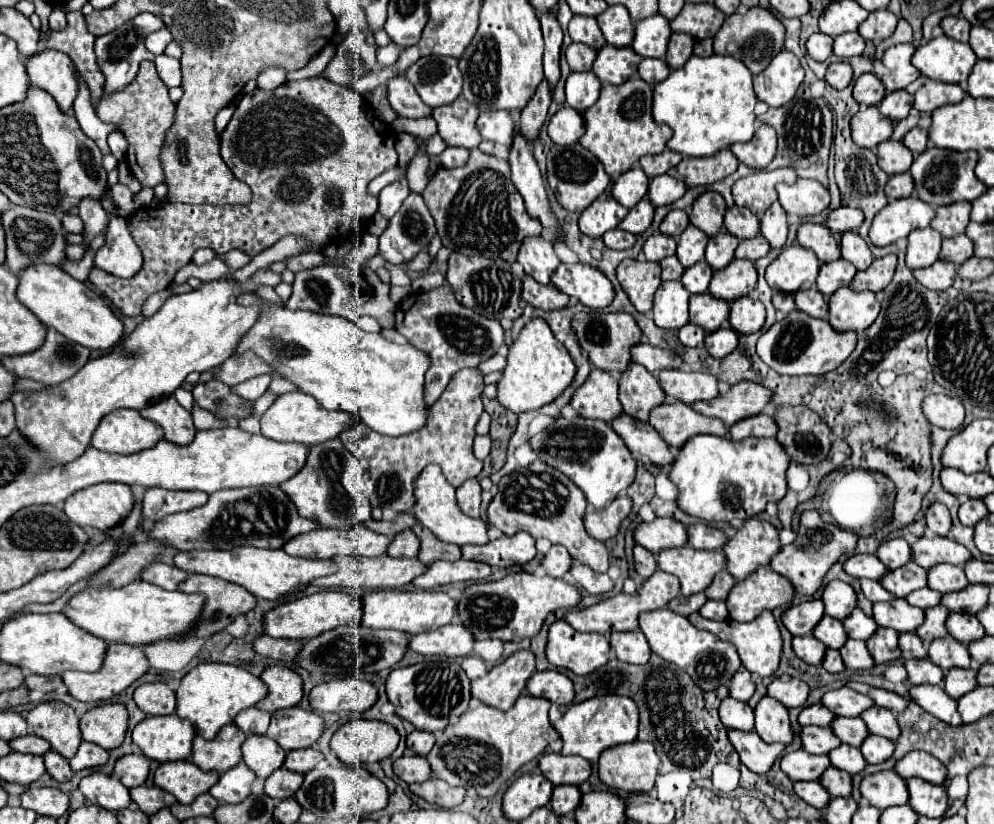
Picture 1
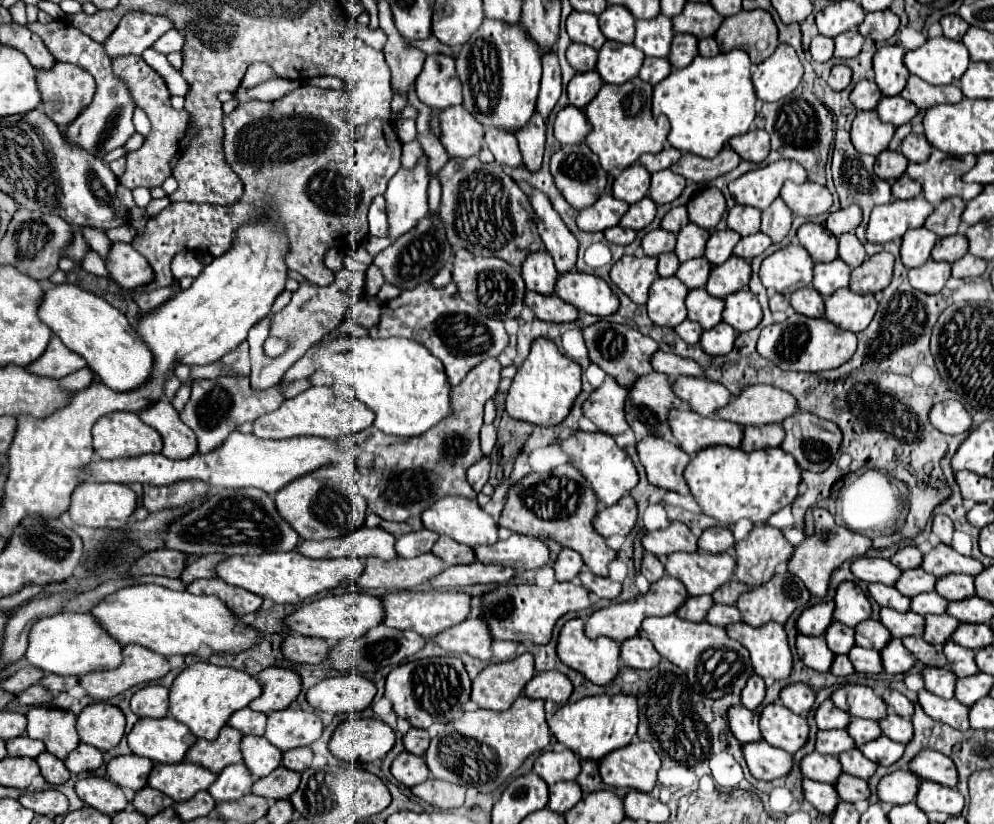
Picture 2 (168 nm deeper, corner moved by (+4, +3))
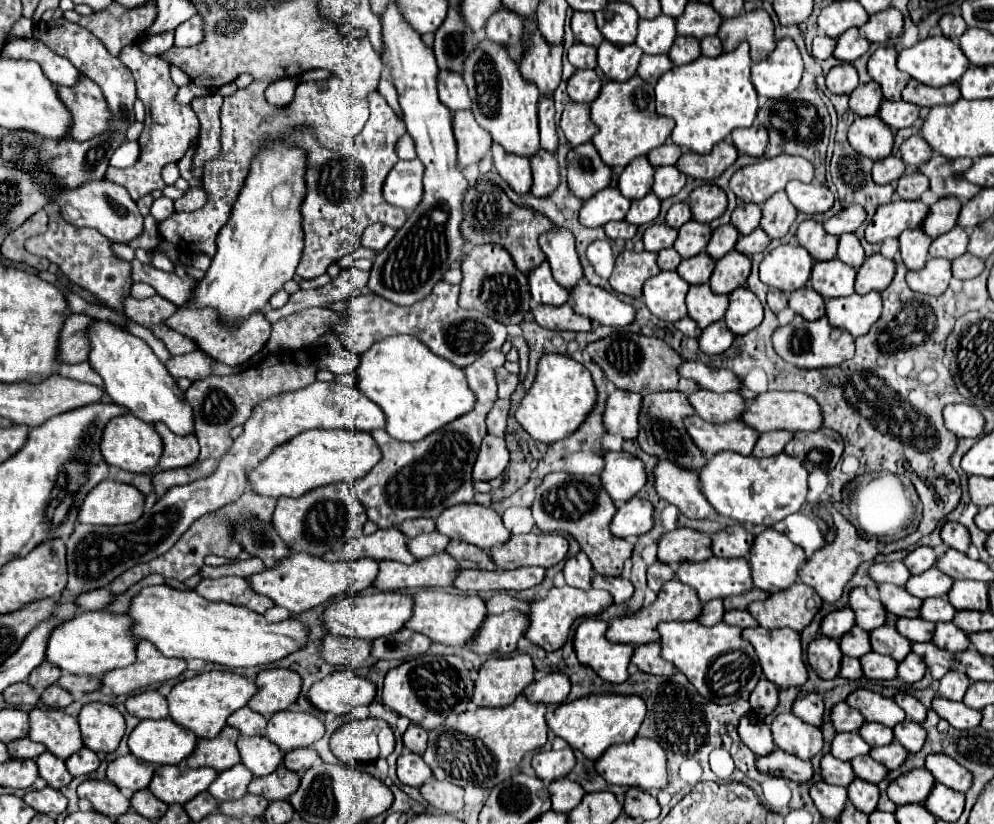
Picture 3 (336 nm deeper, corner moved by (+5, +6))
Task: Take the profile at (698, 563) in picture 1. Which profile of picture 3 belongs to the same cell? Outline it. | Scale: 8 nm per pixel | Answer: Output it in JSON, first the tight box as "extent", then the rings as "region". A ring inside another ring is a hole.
{"extent":[676,557,754,603],"region":[[[712,557],[706,561],[682,561],[676,569],[676,579],[696,589],[702,603],[710,599],[724,599],[732,595],[742,595],[754,587],[748,561]]]}

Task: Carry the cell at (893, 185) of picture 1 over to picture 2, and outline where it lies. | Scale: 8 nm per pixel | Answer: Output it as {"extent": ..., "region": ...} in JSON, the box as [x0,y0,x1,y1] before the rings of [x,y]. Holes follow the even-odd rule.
{"extent":[891,174,921,200],"region":[[[903,174],[893,186],[891,186],[891,192],[895,198],[901,198],[901,200],[909,200],[909,198],[915,198],[921,194],[921,184],[913,178],[909,178],[907,174]]]}

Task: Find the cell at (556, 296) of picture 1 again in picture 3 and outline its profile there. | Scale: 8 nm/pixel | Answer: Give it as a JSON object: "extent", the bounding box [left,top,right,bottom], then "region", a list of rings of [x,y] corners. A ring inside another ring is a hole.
{"extent":[532,303,592,331],"region":[[[564,303],[560,307],[536,305],[532,313],[536,323],[554,331],[590,331],[592,329],[592,321],[586,319],[584,315],[574,313],[570,303]]]}

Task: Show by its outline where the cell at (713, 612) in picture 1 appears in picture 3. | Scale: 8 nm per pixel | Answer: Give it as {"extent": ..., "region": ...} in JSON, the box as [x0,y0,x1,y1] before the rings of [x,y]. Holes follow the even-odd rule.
{"extent":[724,609,756,627],"region":[[[730,609],[730,611],[724,611],[724,623],[728,625],[738,625],[738,627],[756,627],[756,619],[746,611],[746,609]]]}

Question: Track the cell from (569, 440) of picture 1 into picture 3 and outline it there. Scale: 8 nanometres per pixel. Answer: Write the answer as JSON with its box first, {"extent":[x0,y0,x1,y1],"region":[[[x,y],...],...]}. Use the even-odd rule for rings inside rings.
{"extent":[602,451,646,507],"region":[[[606,451],[602,457],[602,487],[612,497],[614,505],[622,507],[622,503],[632,499],[646,483],[644,463],[628,451]]]}

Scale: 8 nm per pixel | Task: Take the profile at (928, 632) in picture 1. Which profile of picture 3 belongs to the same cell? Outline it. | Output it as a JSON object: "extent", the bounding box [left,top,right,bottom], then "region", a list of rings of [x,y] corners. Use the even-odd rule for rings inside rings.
{"extent":[932,621,970,653],"region":[[[948,621],[948,623],[936,623],[936,631],[934,631],[932,641],[940,649],[948,649],[952,653],[960,653],[960,651],[964,651],[964,649],[970,647],[968,635],[964,631],[960,631],[952,621]]]}

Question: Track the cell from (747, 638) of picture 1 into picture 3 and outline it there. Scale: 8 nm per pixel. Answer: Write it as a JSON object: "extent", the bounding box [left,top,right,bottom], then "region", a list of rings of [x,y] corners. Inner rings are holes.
{"extent":[742,627,808,687],"region":[[[748,627],[742,631],[742,637],[752,643],[756,649],[758,661],[762,665],[762,671],[768,681],[776,683],[778,687],[800,687],[808,679],[806,665],[802,661],[802,649],[800,649],[800,635],[792,629],[764,629],[764,627]]]}

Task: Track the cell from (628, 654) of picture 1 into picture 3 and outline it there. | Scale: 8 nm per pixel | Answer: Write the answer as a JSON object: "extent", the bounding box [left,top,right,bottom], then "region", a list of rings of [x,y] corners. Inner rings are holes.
{"extent":[632,643,674,675],"region":[[[644,643],[634,647],[634,655],[632,655],[632,663],[644,671],[644,673],[652,673],[652,675],[672,675],[674,665],[664,661],[660,657],[660,645],[658,643]]]}

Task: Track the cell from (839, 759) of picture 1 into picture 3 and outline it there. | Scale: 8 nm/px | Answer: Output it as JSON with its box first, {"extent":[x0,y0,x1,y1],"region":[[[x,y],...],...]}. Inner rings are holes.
{"extent":[850,755,888,783],"region":[[[860,755],[860,757],[852,759],[850,763],[852,763],[852,769],[854,769],[856,777],[860,777],[868,783],[880,783],[888,773],[888,769],[880,763],[876,763],[874,759],[870,759],[870,755]]]}

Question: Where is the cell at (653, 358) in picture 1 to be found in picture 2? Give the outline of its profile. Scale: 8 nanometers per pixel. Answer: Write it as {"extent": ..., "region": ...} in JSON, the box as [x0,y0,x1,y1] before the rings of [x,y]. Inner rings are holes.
{"extent":[651,352,703,378],"region":[[[657,352],[651,358],[651,366],[655,372],[667,374],[669,378],[677,378],[677,376],[703,376],[703,368],[689,360],[689,358],[681,358],[677,354],[665,354],[665,352]]]}

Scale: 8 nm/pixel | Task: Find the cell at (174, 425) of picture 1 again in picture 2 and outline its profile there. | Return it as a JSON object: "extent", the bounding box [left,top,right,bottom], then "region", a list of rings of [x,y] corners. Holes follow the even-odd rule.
{"extent":[139,400,197,460],"region":[[[159,400],[157,404],[139,412],[139,418],[155,428],[163,438],[163,452],[171,460],[185,460],[197,452],[195,432],[185,426],[179,418],[179,412],[167,402]]]}

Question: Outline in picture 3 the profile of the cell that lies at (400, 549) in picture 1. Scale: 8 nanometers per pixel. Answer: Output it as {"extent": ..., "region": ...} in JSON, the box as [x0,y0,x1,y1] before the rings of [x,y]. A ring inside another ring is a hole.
{"extent":[406,531,450,559],"region":[[[432,531],[432,533],[422,533],[412,539],[406,539],[406,547],[416,559],[420,559],[420,557],[430,557],[434,553],[442,553],[446,549],[448,541],[450,539],[446,535]]]}

